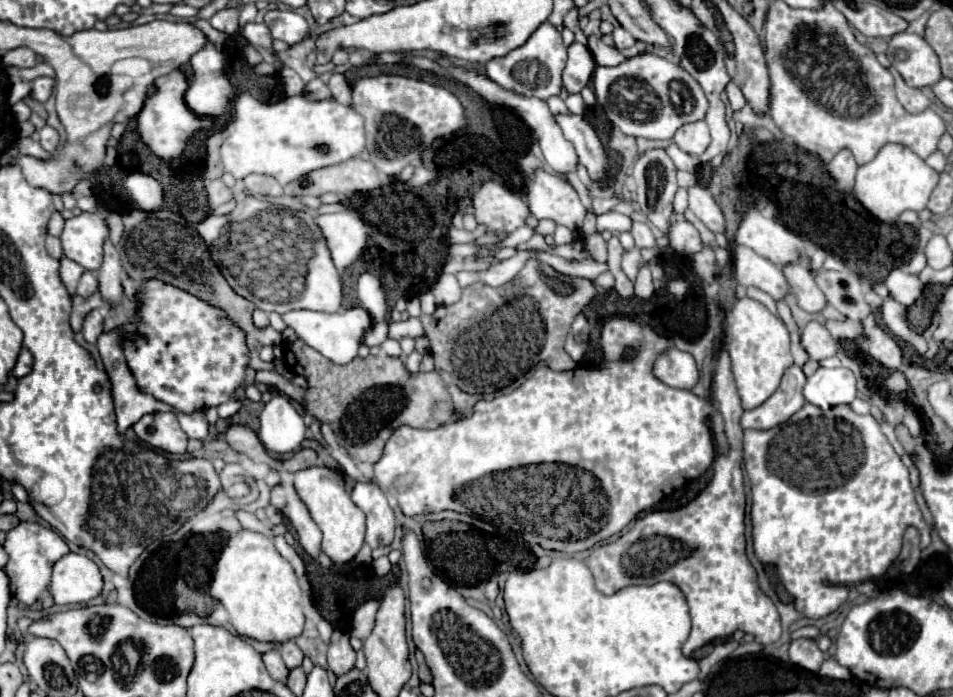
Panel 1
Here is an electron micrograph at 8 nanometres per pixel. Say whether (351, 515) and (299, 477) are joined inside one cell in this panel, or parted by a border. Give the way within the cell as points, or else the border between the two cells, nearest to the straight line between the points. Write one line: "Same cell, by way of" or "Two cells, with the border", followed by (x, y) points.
Same cell, by way of (328, 494)

